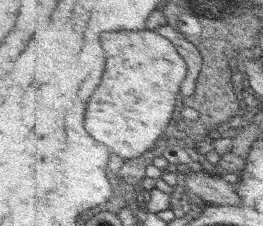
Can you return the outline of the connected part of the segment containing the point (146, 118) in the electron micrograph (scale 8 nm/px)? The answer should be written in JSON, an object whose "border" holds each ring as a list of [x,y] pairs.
{"border":[[[153,31],[103,33],[101,41],[107,49],[107,77],[103,77],[103,89],[91,97],[91,105],[87,107],[87,129],[91,129],[91,135],[99,137],[99,141],[111,147],[111,151],[119,157],[137,159],[155,145],[165,127],[171,123],[181,85],[187,77],[187,63],[169,39]]]}

